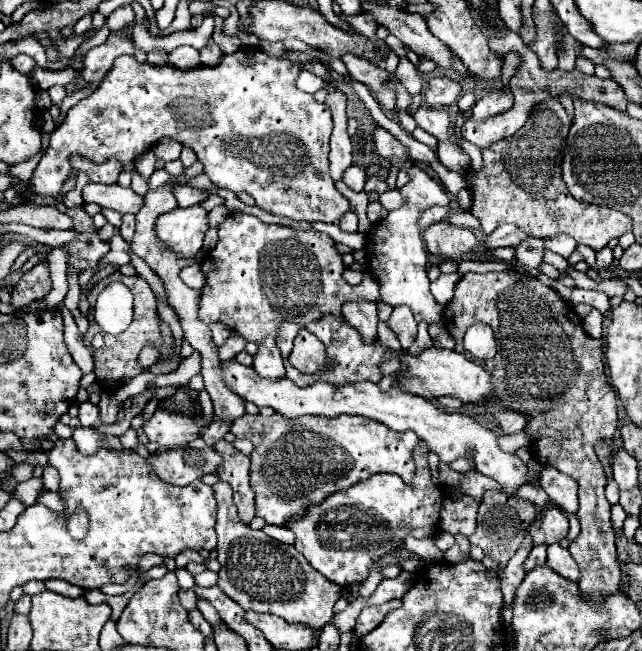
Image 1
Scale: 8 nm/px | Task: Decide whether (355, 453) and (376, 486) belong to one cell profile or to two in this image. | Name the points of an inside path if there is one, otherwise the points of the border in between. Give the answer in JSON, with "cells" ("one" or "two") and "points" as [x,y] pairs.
{"cells":"two","points":[[346,490],[379,473],[392,473],[400,476],[403,481]]}

